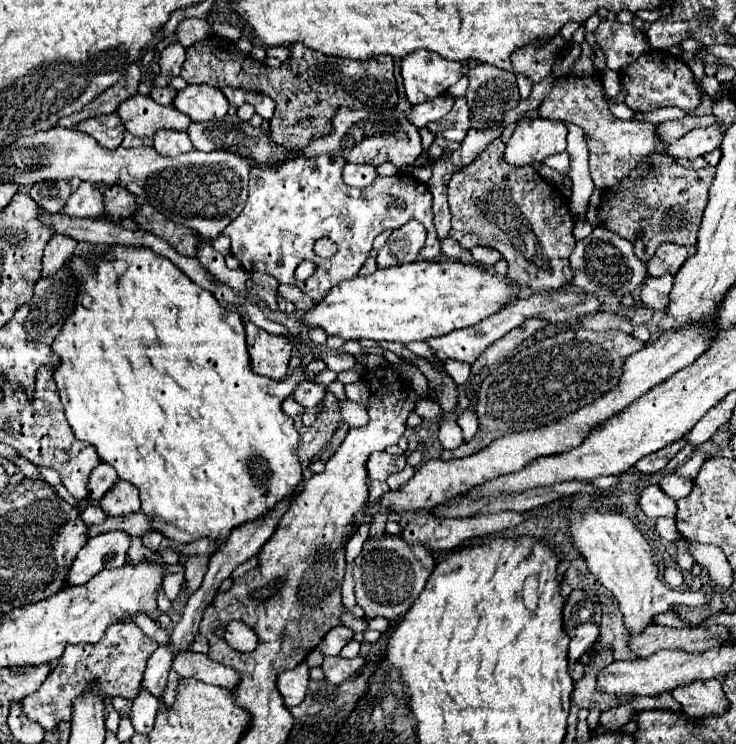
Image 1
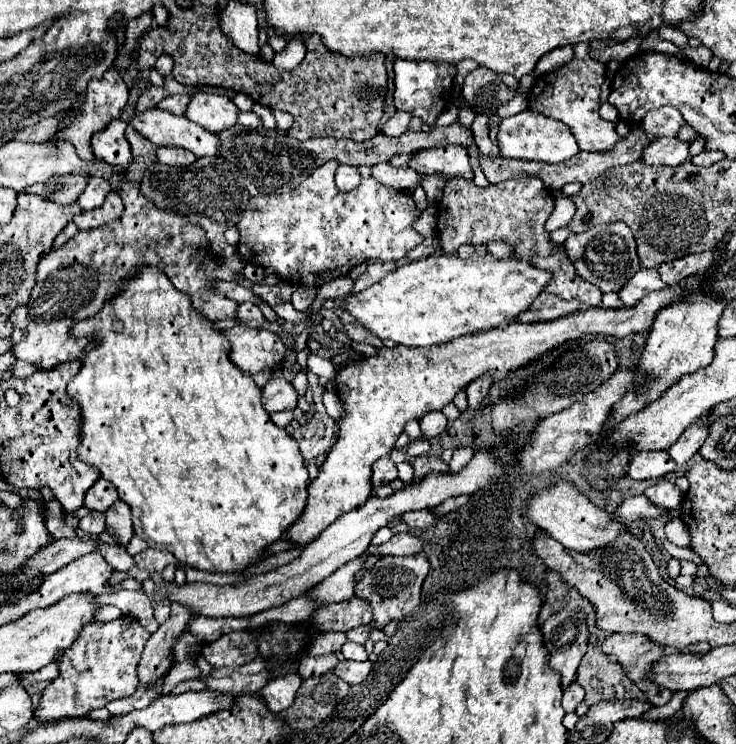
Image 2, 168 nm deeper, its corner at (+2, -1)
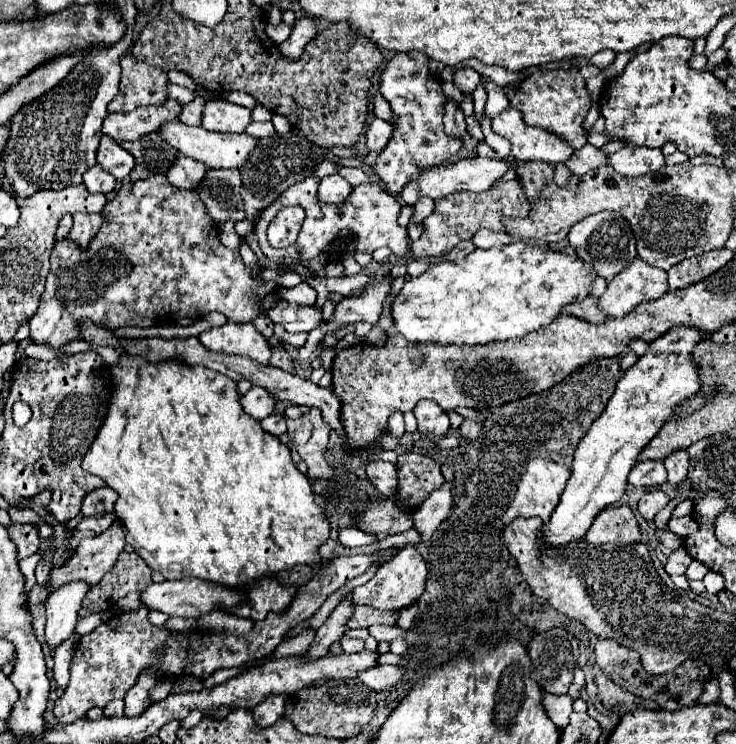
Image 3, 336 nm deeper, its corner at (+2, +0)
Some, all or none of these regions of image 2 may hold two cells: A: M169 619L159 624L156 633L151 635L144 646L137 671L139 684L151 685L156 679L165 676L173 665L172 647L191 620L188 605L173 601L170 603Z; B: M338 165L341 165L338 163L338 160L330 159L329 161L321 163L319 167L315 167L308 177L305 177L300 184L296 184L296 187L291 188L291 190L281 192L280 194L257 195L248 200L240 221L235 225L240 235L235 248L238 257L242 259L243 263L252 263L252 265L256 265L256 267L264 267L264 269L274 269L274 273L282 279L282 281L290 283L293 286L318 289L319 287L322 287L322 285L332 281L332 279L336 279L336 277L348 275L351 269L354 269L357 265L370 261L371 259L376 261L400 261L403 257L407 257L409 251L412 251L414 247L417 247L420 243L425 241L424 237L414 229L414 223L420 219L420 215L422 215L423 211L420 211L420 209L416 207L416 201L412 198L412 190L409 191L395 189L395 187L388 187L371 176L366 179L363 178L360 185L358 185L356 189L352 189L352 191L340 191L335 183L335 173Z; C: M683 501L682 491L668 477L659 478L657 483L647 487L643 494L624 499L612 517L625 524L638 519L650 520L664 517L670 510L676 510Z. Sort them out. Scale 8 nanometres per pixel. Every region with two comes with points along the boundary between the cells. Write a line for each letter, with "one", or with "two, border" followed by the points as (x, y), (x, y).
A: one
B: one
C: two, border (643, 494), (655, 504), (670, 509)

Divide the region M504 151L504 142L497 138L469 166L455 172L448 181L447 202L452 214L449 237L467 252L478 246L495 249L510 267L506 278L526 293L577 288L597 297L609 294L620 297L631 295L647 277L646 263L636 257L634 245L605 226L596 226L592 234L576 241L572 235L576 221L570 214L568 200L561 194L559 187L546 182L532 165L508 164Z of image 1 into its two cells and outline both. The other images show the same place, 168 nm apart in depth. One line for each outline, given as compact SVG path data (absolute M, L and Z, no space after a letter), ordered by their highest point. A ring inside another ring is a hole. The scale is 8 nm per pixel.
M497 138L469 166L455 172L448 181L447 202L452 214L449 237L467 252L478 246L495 249L510 267L506 278L526 293L572 288L573 273L569 256L576 244L576 238L572 235L576 221L570 214L568 200L559 187L546 182L532 165L508 164L504 151L504 142Z
M596 226L592 234L576 241L574 251L569 256L572 267L572 288L581 289L584 293L595 296L627 296L631 295L647 277L646 263L641 262L634 253L634 245L615 234L605 226Z

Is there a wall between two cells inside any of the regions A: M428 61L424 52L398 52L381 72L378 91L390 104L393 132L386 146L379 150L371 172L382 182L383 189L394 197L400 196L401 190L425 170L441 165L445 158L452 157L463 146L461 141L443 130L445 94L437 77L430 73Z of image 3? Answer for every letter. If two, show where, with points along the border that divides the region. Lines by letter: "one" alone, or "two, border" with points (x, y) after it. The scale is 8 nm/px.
A: one

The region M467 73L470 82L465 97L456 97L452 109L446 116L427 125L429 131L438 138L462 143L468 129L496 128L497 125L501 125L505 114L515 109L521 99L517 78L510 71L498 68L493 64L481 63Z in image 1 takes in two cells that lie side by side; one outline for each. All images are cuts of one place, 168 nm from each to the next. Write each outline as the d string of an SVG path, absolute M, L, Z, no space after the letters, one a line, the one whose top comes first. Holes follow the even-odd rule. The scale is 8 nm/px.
M487 63L478 64L467 73L470 82L465 97L471 113L471 127L473 129L496 128L497 125L501 125L505 114L515 109L521 99L515 74Z
M456 97L450 112L437 122L428 124L427 128L434 136L438 136L438 138L462 143L466 133L468 133L468 129L472 128L470 116L471 113L466 103L466 97Z

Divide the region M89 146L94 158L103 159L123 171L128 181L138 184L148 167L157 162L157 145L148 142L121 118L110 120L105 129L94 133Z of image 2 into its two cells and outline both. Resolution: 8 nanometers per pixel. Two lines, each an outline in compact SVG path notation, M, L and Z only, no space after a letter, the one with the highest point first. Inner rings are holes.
M121 118L112 119L105 129L94 133L89 140L94 158L103 159L123 173L132 162L131 147L125 137L126 127L126 121L122 121Z
M127 125L125 129L125 137L126 140L128 140L132 153L132 162L128 170L124 172L125 178L128 179L128 181L140 184L148 167L151 167L153 163L157 162L157 145L148 142L148 139L142 137L142 135L130 125Z

